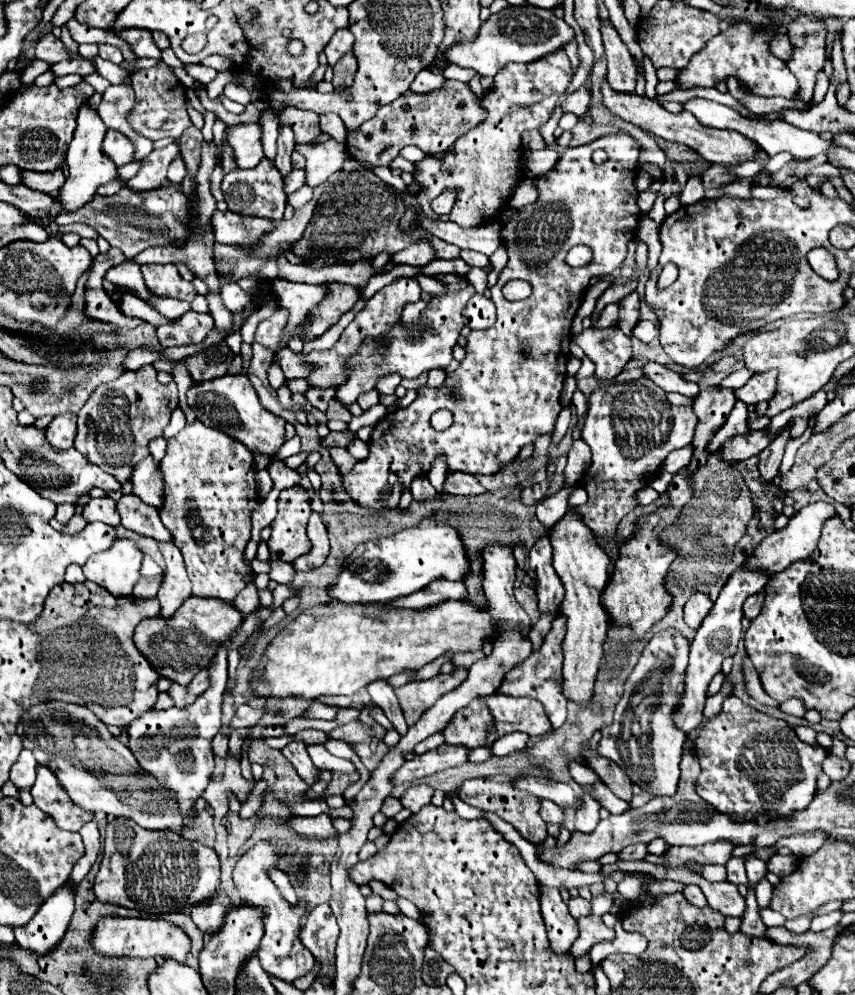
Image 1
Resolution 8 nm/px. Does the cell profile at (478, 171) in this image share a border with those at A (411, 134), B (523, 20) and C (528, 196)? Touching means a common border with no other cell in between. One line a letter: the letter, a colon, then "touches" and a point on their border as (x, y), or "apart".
A: touches (473, 126)
B: touches (528, 63)
C: touches (514, 188)

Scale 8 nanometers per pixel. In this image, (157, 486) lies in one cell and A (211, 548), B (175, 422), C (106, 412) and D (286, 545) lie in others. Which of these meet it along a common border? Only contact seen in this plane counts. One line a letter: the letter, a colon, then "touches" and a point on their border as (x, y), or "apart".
A: touches (163, 485)
B: apart
C: touches (137, 465)
D: apart

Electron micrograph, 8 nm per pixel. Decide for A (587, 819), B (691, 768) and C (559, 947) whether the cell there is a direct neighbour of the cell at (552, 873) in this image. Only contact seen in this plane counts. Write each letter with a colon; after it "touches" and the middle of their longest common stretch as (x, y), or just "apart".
A: apart
B: touches (553, 864)
C: touches (551, 886)

